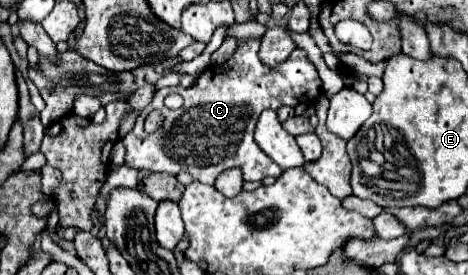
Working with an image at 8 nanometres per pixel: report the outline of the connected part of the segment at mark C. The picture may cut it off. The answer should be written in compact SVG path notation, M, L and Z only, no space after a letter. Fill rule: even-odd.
M240 38L232 58L220 66L208 66L196 78L194 86L170 86L154 94L154 100L138 116L134 130L122 140L126 146L126 164L166 174L186 170L204 184L214 184L218 174L228 168L240 168L246 182L260 182L266 176L278 178L282 174L280 166L276 166L254 142L258 116L266 108L276 110L280 106L298 106L300 102L312 104L320 96L320 90L322 80L318 70L302 48L296 47L288 60L270 68L258 58L258 40ZM170 92L178 92L184 98L184 106L180 110L168 110L164 106L164 98ZM152 110L160 110L166 120L158 132L146 134L144 118Z

